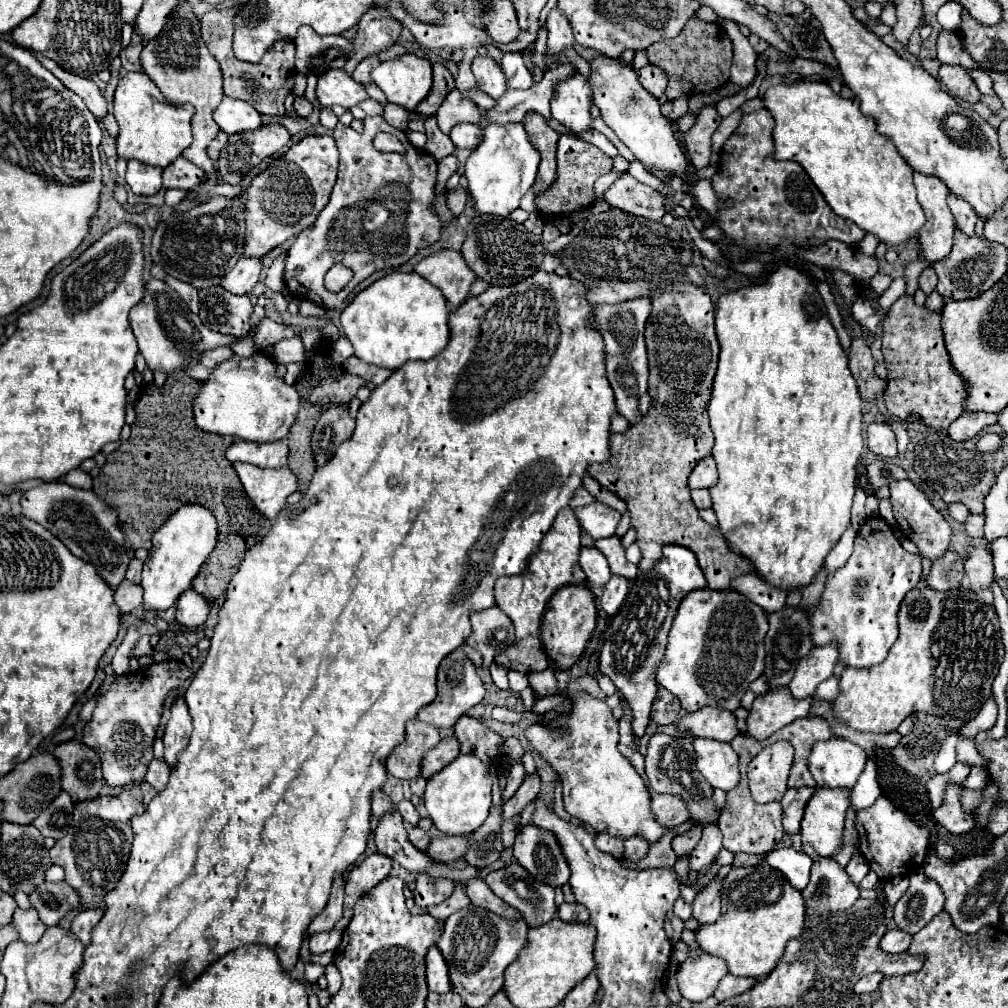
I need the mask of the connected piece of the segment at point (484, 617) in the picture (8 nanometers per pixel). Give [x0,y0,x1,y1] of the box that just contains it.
[466,606,514,668]

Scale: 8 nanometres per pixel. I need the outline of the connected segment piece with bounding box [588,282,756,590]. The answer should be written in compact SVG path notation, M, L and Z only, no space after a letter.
M692 282L672 284L668 288L662 288L662 292L656 292L656 296L652 296L652 304L654 304L654 322L646 322L646 346L648 346L648 364L650 364L648 394L652 396L650 410L642 418L642 422L632 424L626 430L626 434L612 434L610 460L602 464L592 464L588 472L602 486L612 490L628 504L632 526L638 532L636 544L642 550L642 560L640 560L642 572L654 570L654 566L662 558L662 548L666 544L678 544L694 550L694 554L698 556L698 564L708 580L708 588L732 590L732 582L738 576L756 572L754 564L742 554L734 552L728 540L724 538L724 534L700 518L700 512L692 502L688 488L690 472L702 458L706 458L712 452L714 446L714 436L708 426L708 402L712 396L712 382L720 354L720 346L714 332L714 304L710 296L702 288L694 286Z

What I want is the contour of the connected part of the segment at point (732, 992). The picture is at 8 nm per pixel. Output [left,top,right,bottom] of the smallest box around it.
[714,976,758,1002]

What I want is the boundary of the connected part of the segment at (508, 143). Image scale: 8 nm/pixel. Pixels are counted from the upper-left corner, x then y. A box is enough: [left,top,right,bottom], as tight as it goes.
[466,122,540,216]

